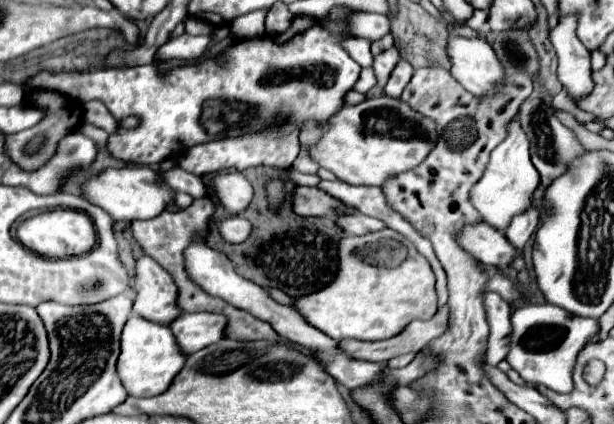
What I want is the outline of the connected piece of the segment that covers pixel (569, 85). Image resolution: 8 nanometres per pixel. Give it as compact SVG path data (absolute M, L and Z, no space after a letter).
M563 17L551 31L551 43L557 51L557 79L573 103L593 91L589 49L575 35L575 17Z

